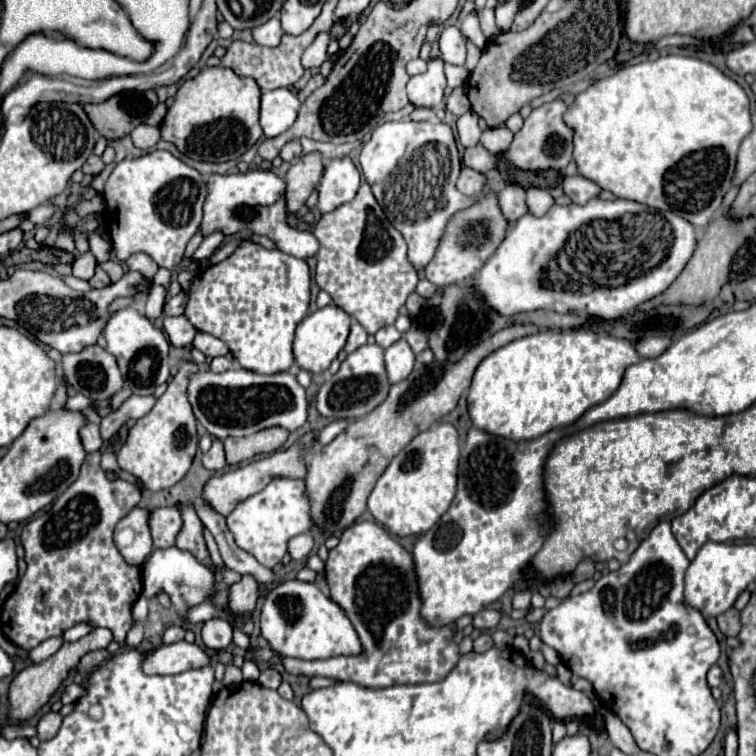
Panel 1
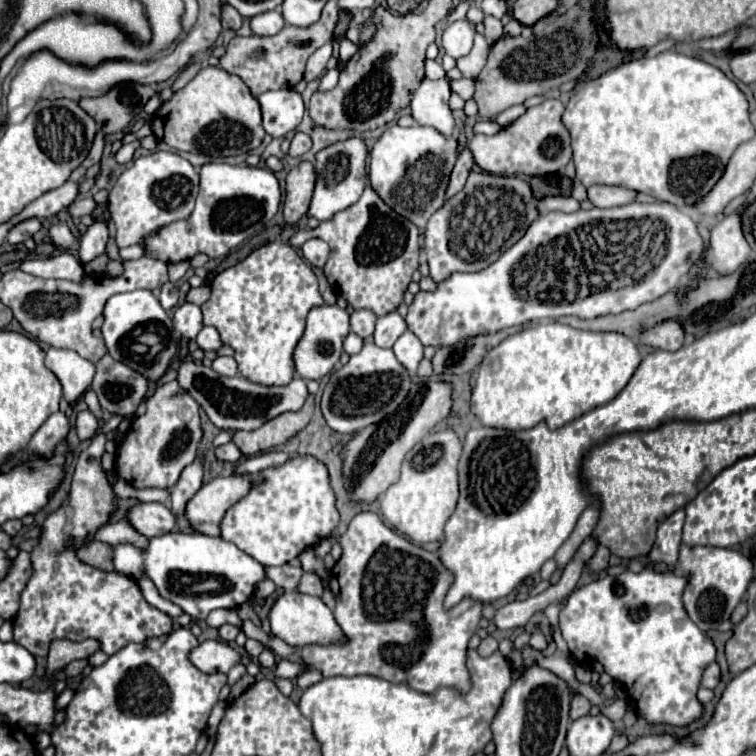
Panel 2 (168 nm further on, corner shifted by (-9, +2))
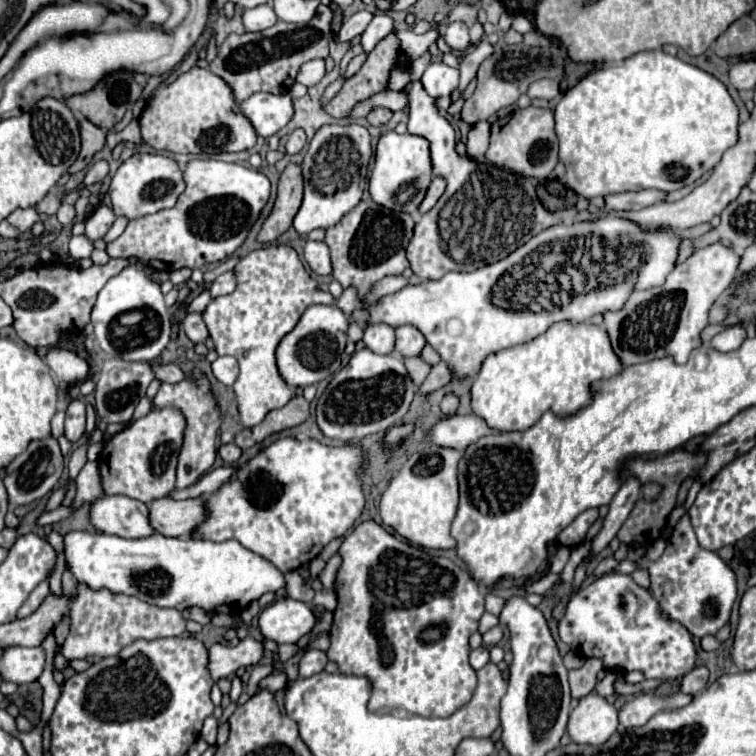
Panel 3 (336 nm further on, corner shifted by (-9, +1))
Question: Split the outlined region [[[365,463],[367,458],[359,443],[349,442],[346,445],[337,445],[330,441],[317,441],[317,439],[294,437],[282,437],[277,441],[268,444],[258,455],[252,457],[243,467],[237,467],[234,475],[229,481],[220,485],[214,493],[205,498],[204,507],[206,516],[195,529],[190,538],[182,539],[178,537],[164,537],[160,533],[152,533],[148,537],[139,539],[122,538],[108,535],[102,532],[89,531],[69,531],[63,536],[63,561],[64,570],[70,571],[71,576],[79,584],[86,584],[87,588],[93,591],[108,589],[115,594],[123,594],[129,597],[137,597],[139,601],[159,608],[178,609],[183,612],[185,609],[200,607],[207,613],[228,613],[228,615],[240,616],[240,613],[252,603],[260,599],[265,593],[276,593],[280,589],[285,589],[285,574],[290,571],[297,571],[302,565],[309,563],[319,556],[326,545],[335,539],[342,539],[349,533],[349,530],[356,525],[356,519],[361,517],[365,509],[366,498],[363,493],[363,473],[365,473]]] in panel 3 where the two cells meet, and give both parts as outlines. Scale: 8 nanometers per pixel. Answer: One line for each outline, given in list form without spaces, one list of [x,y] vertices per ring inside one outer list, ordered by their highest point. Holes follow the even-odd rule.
[[[282,437],[269,443],[243,467],[236,466],[230,480],[205,498],[206,516],[195,526],[191,537],[216,542],[235,540],[248,551],[268,559],[282,573],[297,571],[319,556],[331,541],[342,539],[356,525],[366,503],[363,493],[365,463],[367,458],[359,443],[337,445],[311,438]]]
[[[69,531],[69,533],[63,536],[63,561],[64,570],[70,571],[71,576],[74,577],[75,581],[79,584],[86,584],[87,588],[93,591],[98,591],[99,589],[108,589],[115,594],[123,594],[129,597],[137,597],[139,601],[144,601],[144,603],[153,605],[159,608],[172,608],[178,609],[178,611],[183,612],[185,609],[192,607],[200,607],[207,611],[207,613],[228,613],[228,615],[240,616],[240,613],[252,603],[260,599],[265,593],[276,593],[280,589],[285,589],[286,578],[282,571],[279,571],[268,559],[256,555],[242,547],[235,540],[226,540],[221,542],[208,541],[203,539],[193,539],[193,537],[182,539],[178,537],[164,537],[160,533],[152,533],[148,537],[142,537],[139,539],[129,539],[122,538],[114,535],[108,535],[102,532],[89,532],[89,531]]]

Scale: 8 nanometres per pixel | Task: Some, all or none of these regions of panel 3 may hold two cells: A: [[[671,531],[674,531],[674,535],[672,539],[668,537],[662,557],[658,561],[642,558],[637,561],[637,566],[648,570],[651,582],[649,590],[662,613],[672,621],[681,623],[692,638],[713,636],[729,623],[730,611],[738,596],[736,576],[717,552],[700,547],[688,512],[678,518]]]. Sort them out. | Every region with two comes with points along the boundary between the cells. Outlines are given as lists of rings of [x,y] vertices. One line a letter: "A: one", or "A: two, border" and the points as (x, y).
A: one

